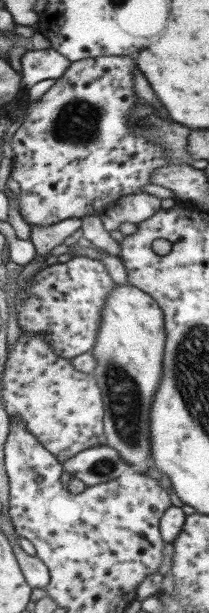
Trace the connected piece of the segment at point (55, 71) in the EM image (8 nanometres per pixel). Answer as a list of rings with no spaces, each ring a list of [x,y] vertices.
[[[50,47],[36,50],[30,48],[22,55],[21,88],[22,92],[44,79],[58,79],[70,67],[70,61]]]

